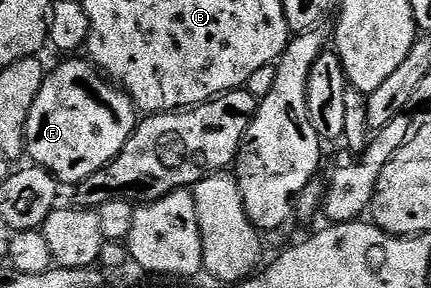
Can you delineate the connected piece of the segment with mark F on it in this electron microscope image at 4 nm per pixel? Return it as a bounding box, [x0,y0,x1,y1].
[24,57,138,187]

